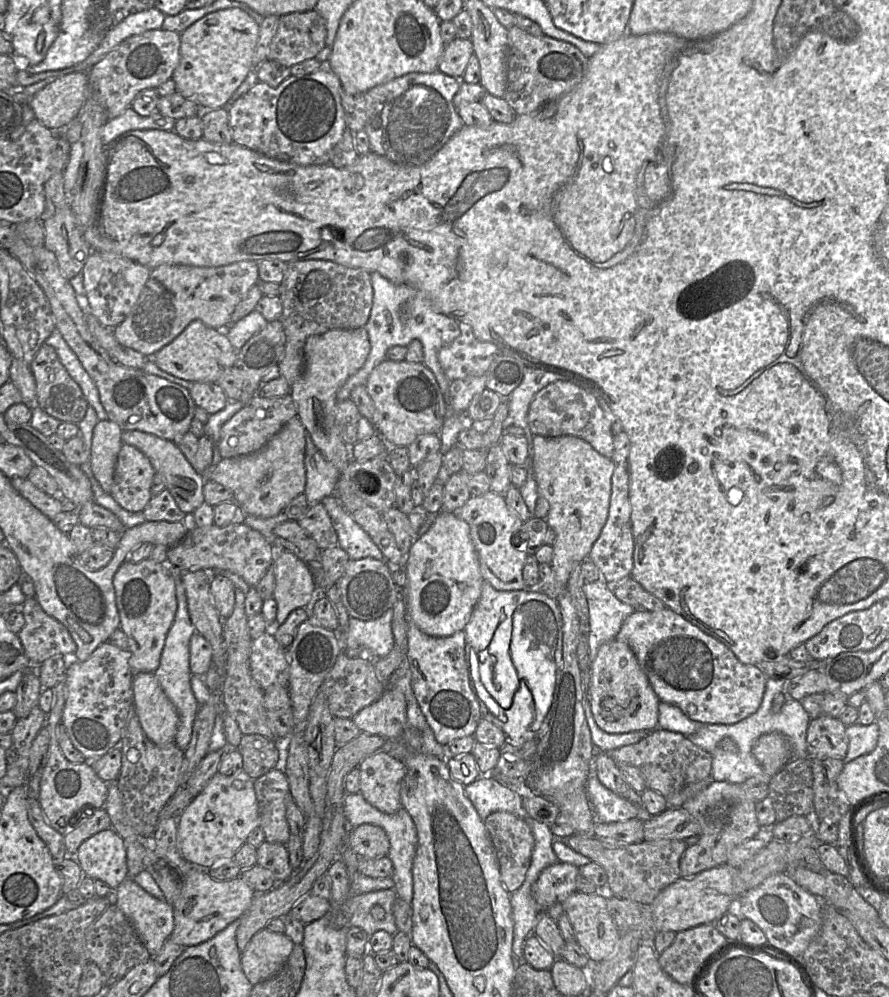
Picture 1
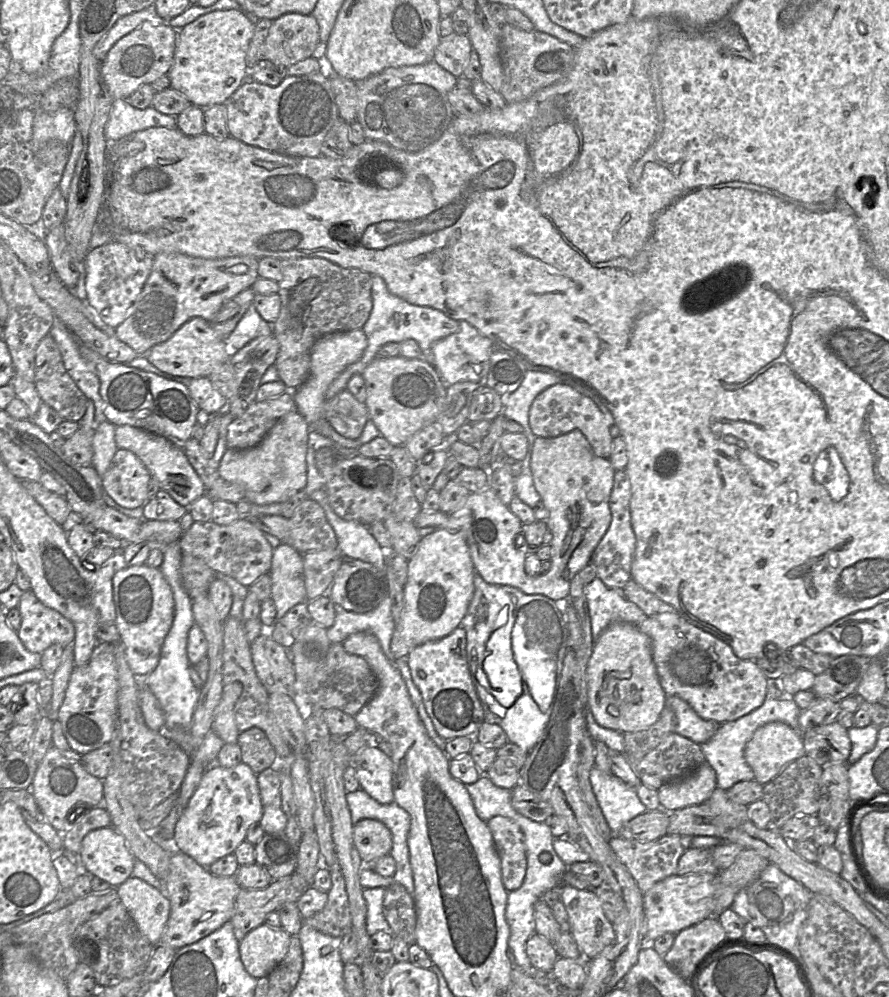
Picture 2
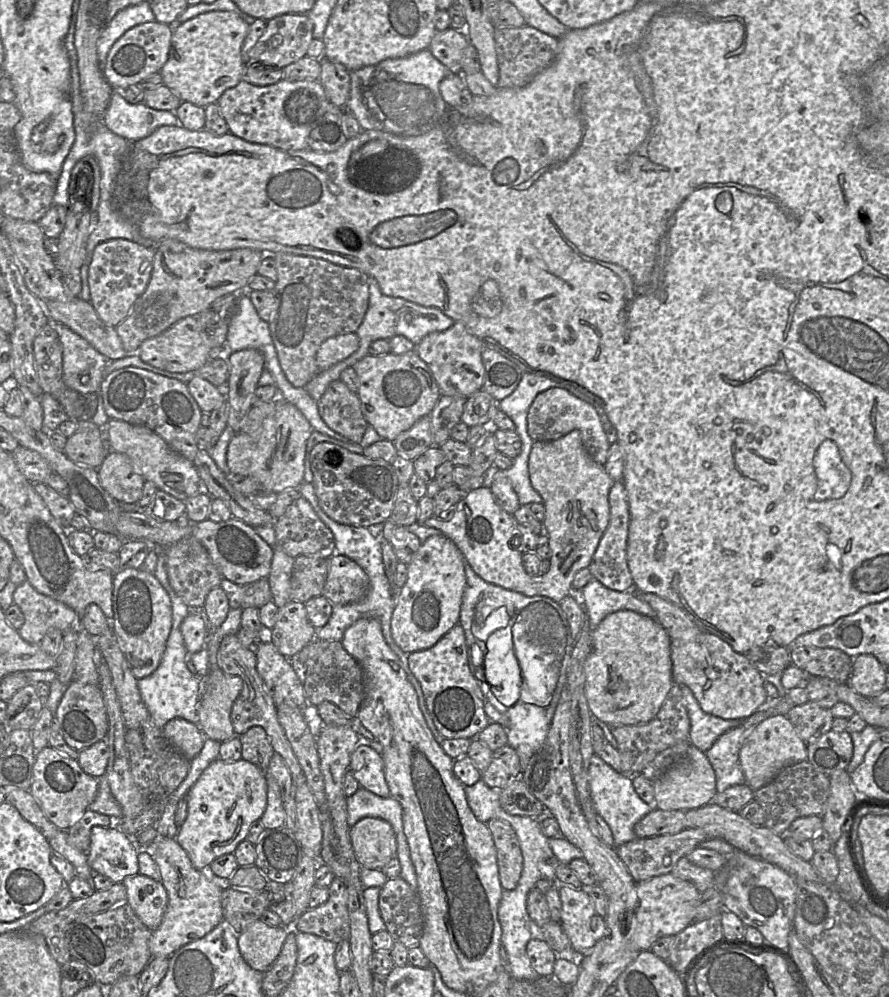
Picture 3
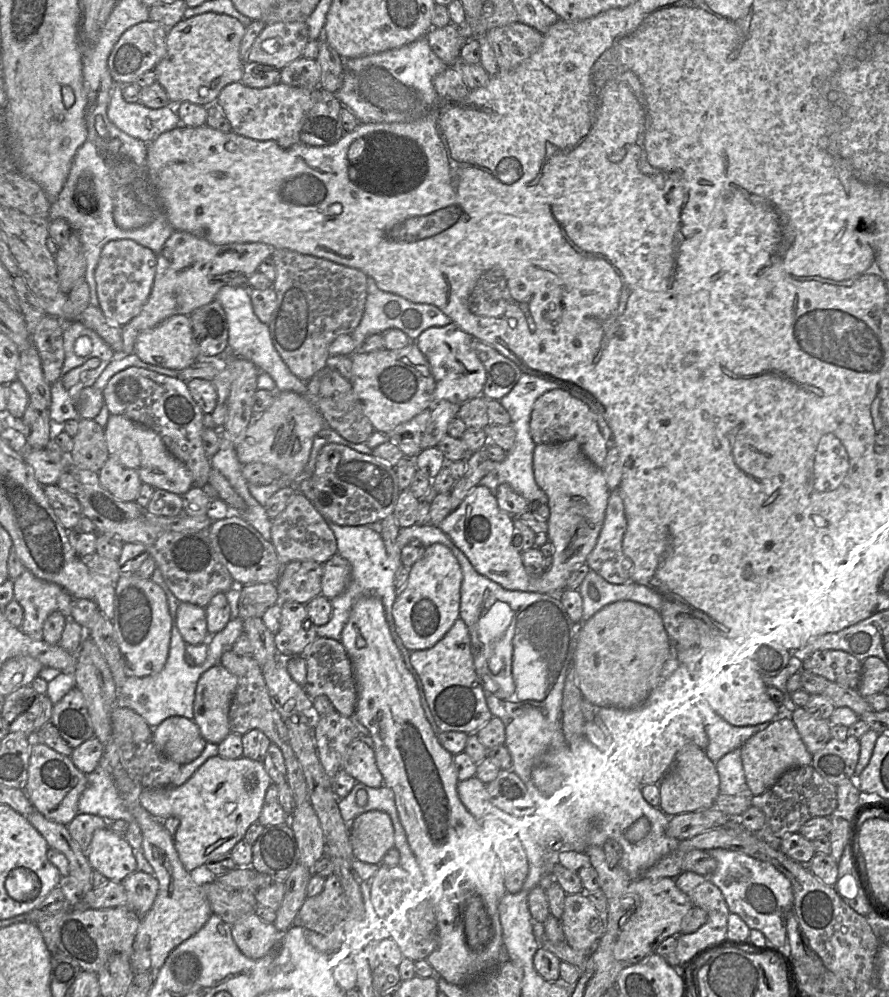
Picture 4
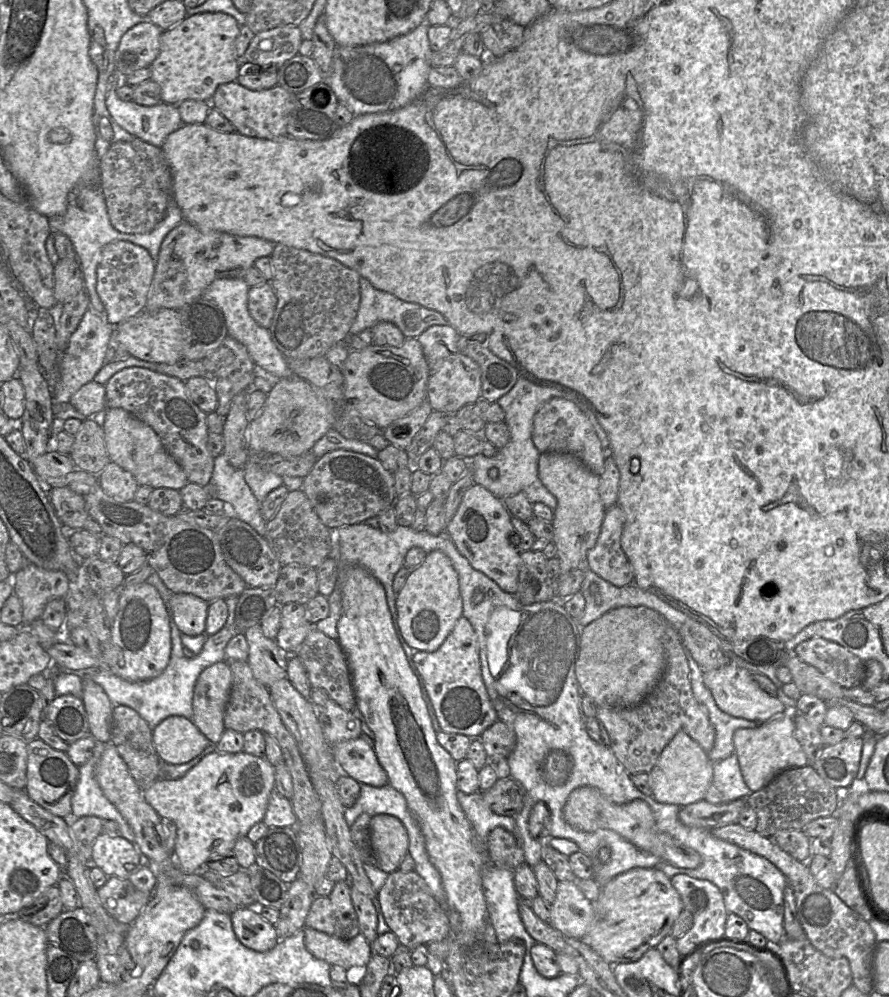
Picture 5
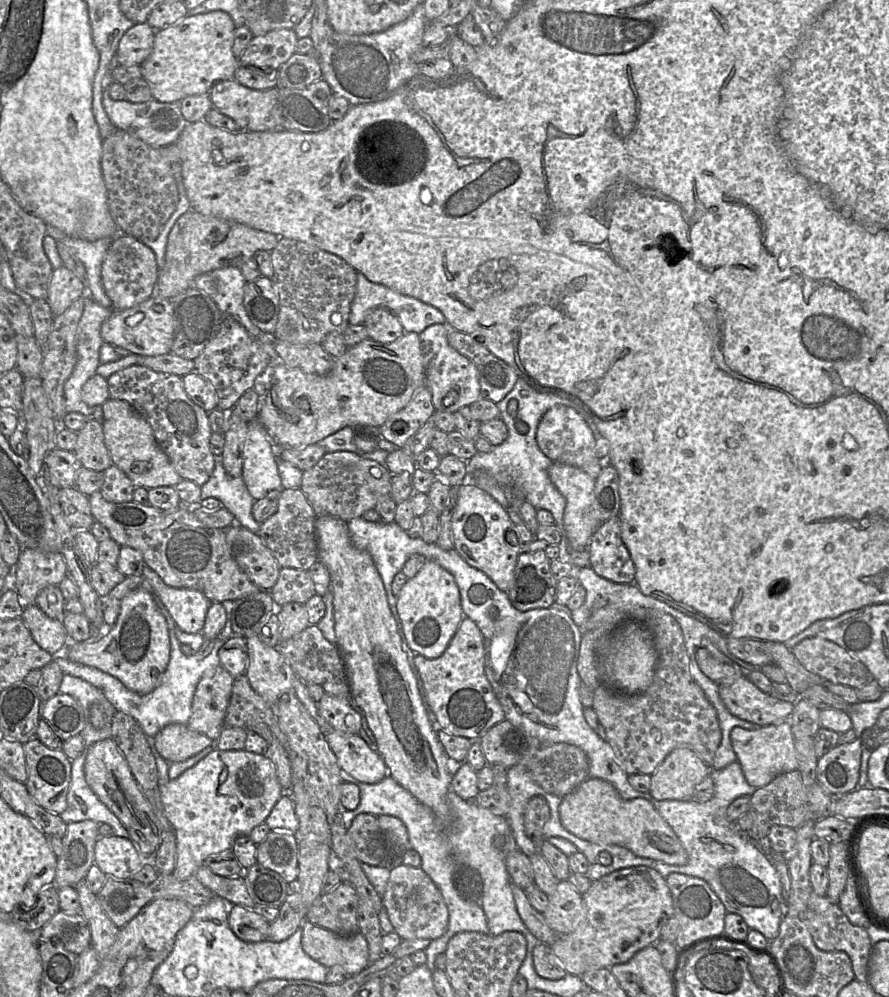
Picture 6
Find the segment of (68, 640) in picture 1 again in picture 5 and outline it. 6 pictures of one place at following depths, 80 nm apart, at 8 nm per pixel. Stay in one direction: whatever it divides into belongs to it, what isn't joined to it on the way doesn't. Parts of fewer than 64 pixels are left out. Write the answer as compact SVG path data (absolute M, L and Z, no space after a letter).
M28 561L11 581L22 605L22 626L40 619L45 605L52 599L64 599L69 589L69 579L63 571L46 570Z

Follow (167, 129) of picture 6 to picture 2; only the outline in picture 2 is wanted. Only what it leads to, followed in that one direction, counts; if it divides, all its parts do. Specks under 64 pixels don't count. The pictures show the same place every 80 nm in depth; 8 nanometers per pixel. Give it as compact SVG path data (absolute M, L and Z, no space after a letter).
M114 99L105 126L105 138L110 144L132 133L155 127L176 129L176 116L163 114L153 107L137 109L125 99Z

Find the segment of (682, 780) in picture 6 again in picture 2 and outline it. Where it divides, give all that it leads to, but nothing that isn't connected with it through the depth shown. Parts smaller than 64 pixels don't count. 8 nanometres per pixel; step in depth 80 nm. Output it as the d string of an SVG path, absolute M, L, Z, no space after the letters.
M705 761L690 774L658 790L660 807L667 812L705 803L717 787L716 773Z

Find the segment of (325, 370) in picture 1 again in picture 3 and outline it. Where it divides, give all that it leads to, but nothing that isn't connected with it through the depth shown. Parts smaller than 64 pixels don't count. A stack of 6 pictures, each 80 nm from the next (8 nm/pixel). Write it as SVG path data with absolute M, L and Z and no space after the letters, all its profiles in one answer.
M356 333L338 335L325 340L316 354L318 372L327 370L334 364L345 360L359 348Z

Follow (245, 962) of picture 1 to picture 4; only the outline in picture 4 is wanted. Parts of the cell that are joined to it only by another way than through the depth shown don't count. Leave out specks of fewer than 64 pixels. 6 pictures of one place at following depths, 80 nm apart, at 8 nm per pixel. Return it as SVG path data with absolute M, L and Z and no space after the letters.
M256 912L232 926L233 938L248 958L253 960L267 956L282 938L273 924L264 922Z

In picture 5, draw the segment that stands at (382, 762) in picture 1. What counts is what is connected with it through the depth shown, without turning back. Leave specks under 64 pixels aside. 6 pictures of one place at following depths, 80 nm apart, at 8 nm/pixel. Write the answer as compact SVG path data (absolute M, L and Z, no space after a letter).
M361 737L334 744L332 753L340 771L357 782L375 787L389 783L374 747L368 745Z

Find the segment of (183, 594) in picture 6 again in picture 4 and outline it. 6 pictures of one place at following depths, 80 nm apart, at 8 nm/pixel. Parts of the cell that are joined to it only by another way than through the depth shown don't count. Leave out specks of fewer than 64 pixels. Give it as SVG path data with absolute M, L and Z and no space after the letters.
M180 602L176 612L176 622L186 644L201 644L210 637L206 625L205 608L189 602Z

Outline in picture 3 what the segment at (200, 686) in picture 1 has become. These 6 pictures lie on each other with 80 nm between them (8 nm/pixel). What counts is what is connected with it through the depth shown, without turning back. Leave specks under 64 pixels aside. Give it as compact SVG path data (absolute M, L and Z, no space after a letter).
M152 547L158 553L158 561L153 572L162 587L168 593L172 604L172 627L166 648L158 668L149 676L138 679L137 685L153 724L162 728L169 720L180 717L198 724L197 706L200 697L200 677L185 647L180 625L192 610L174 592L169 584L163 548Z

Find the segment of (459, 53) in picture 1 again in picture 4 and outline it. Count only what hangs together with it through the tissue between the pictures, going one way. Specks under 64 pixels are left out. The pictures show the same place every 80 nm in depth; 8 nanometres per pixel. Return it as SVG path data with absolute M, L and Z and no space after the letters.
M449 22L442 28L432 27L426 37L431 50L447 66L459 63L460 51L465 39L460 35L455 25Z

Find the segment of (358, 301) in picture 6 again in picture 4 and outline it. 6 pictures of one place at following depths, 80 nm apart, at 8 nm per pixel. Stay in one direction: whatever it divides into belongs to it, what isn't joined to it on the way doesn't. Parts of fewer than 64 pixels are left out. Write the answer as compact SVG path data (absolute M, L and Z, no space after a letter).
M367 277L367 297L364 313L359 325L351 333L356 350L362 345L367 336L382 334L388 329L396 328L403 331L411 341L417 338L430 327L443 327L451 320L439 308L431 304L412 303L393 293L380 290L373 278Z

